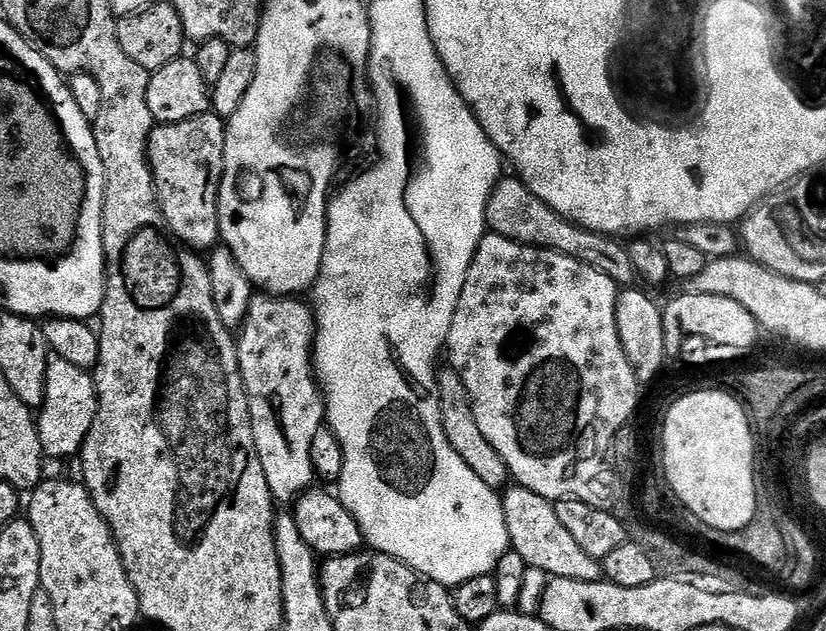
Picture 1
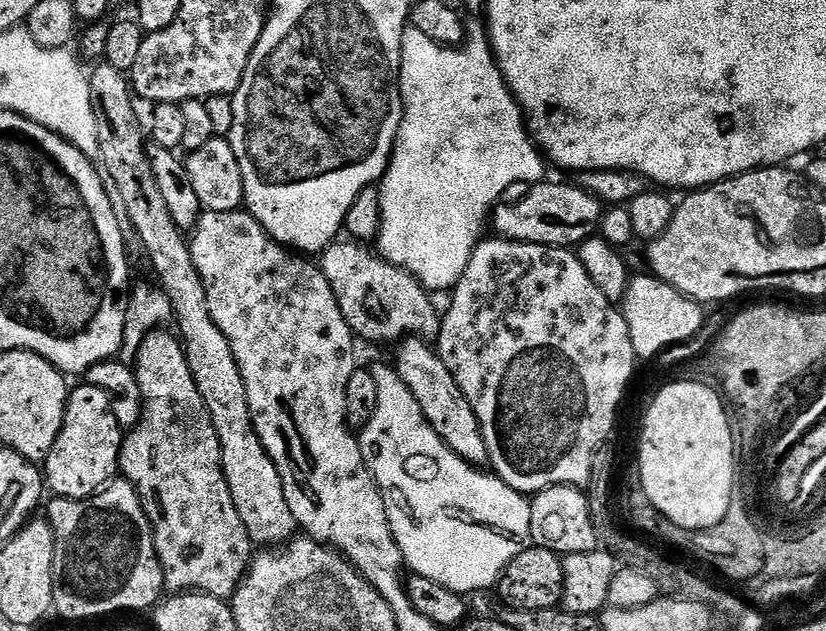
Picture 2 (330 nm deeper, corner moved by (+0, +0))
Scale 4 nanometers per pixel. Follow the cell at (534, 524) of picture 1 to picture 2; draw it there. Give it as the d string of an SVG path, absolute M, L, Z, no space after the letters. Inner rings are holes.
M419 338L403 341L396 350L395 375L400 376L410 394L414 394L416 407L422 410L434 434L438 434L438 438L442 438L442 442L446 442L446 446L458 454L458 458L477 466L487 465L486 438L482 434L478 414L474 414L474 406L470 406L466 394L462 394L462 386L458 386L454 374L450 374L442 362L439 351L429 341Z

